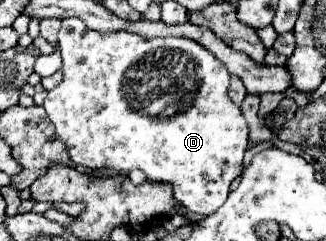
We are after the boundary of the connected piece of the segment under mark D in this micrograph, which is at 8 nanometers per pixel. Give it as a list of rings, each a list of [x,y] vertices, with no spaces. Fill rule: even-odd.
[[[74,16],[72,18],[62,18],[58,44],[60,44],[60,54],[62,54],[62,60],[64,60],[64,66],[62,66],[64,80],[54,90],[48,92],[48,96],[46,96],[42,106],[46,108],[46,114],[48,114],[50,122],[56,126],[58,136],[66,142],[72,162],[76,166],[86,166],[90,170],[114,168],[118,172],[130,172],[132,168],[140,168],[148,176],[148,180],[170,182],[174,186],[174,198],[186,210],[196,212],[196,214],[214,214],[226,202],[232,180],[242,174],[242,160],[244,160],[244,152],[246,152],[246,146],[248,146],[246,120],[244,120],[244,116],[240,112],[240,106],[230,102],[230,98],[226,94],[228,86],[230,86],[230,74],[228,74],[226,66],[194,40],[186,40],[186,38],[152,38],[152,40],[144,40],[142,36],[132,34],[132,32],[100,34],[100,32],[94,32],[94,30],[86,28],[86,24],[80,18],[74,18]]]

